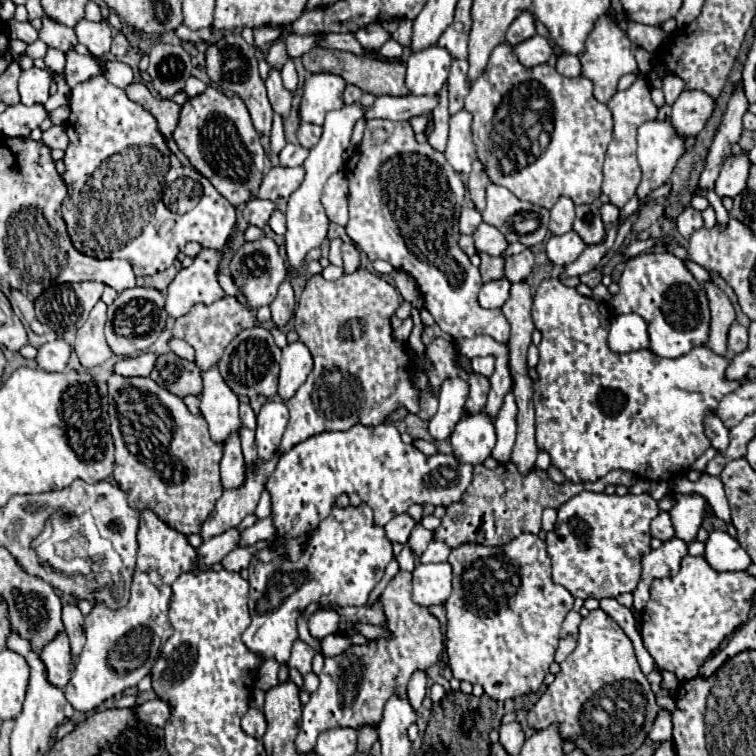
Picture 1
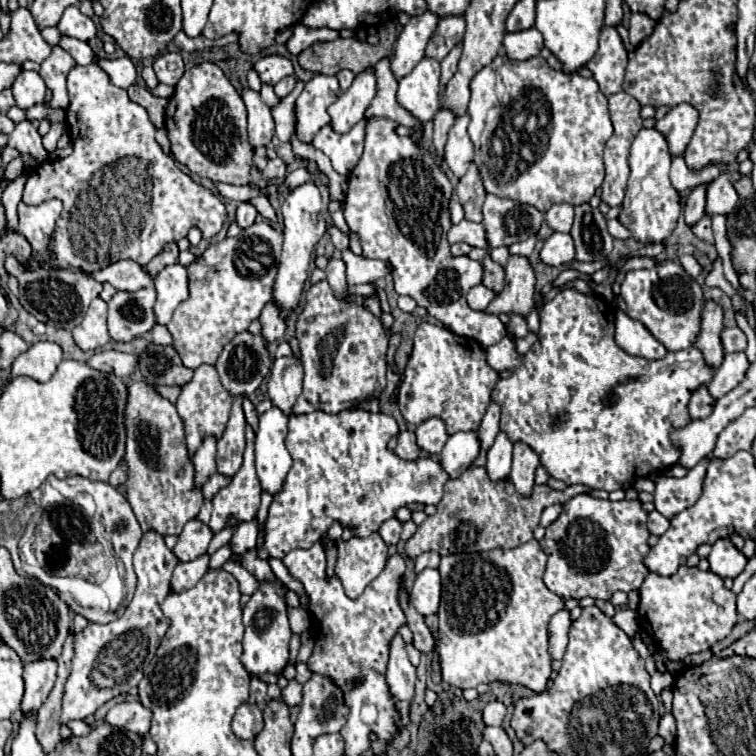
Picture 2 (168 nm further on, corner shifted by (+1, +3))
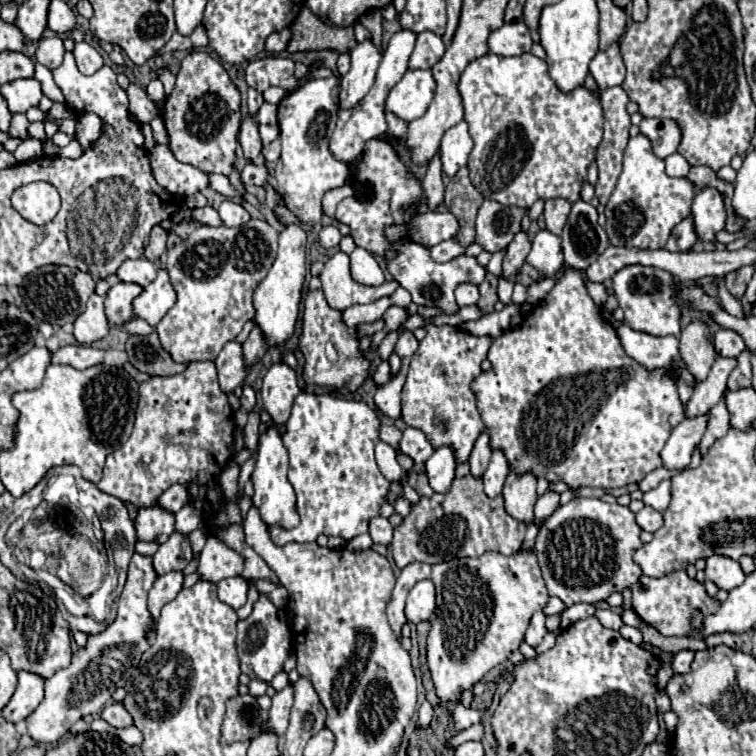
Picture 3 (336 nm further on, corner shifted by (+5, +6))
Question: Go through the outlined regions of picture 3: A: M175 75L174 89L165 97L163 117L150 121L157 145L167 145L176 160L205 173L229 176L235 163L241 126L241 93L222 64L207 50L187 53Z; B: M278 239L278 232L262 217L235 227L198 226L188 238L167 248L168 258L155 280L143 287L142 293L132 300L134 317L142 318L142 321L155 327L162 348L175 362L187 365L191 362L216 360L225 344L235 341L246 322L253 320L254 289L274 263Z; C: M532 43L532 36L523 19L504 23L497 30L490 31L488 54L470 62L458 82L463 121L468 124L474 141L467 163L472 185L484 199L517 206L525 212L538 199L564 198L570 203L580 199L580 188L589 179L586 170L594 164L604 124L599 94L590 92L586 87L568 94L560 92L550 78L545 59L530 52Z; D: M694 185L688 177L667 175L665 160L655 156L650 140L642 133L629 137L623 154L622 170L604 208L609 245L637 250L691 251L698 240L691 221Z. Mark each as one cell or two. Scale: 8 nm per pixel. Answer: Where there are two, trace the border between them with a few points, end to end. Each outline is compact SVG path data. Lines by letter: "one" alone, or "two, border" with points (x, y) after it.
A: two, border (163, 117), (168, 137), (167, 145)
B: two, border (162, 268), (169, 278), (176, 297), (175, 302), (155, 326)
C: two, border (488, 51), (505, 56), (529, 52)
D: two, border (690, 216), (684, 217), (673, 228), (665, 248)

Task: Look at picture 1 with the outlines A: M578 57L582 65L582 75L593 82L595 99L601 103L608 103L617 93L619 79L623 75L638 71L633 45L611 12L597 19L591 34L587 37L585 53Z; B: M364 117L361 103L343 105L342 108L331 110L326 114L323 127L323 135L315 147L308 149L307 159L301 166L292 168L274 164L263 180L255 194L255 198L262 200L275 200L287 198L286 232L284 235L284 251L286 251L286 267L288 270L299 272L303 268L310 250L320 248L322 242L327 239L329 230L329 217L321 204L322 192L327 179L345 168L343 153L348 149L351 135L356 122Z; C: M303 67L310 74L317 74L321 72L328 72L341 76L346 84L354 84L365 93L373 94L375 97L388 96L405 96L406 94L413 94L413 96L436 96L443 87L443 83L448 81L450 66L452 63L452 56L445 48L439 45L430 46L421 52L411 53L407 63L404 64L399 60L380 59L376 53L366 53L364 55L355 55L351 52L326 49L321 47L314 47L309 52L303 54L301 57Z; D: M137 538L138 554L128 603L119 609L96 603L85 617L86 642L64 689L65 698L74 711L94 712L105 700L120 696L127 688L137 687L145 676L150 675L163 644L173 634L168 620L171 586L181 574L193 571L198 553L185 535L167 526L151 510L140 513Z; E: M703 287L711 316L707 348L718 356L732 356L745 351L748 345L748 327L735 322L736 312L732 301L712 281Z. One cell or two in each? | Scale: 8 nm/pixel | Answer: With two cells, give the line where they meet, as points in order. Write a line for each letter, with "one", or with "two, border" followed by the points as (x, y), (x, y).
A: one
B: two, border (302, 166), (302, 181), (288, 198)
C: two, border (406, 64), (404, 86), (410, 92)
D: one
E: two, border (735, 322), (728, 329), (727, 333), (726, 347), (729, 355)

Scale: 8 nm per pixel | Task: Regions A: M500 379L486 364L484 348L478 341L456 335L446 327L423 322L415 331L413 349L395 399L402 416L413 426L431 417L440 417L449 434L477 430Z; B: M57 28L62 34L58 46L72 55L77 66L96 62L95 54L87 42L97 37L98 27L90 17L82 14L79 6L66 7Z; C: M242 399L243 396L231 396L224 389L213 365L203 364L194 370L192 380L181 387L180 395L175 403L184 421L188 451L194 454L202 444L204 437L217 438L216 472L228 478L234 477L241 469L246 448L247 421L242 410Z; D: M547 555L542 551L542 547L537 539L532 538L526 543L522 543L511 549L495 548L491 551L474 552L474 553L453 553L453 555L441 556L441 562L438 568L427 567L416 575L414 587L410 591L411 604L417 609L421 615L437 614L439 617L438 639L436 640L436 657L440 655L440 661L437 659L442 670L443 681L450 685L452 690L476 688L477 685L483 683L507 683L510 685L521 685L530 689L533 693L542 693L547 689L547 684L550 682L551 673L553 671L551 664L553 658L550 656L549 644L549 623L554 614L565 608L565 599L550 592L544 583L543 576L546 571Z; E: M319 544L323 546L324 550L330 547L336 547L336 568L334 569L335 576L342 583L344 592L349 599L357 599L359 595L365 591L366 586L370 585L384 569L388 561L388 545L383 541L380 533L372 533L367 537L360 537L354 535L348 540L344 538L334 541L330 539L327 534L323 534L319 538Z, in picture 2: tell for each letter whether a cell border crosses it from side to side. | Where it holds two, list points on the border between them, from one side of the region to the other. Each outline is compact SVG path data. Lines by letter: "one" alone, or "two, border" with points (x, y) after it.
A: one
B: two, border (62, 35), (74, 36), (86, 42)
C: two, border (233, 396), (225, 426), (221, 435), (217, 438)
D: two, border (437, 568), (441, 582), (441, 595), (437, 614)
E: one

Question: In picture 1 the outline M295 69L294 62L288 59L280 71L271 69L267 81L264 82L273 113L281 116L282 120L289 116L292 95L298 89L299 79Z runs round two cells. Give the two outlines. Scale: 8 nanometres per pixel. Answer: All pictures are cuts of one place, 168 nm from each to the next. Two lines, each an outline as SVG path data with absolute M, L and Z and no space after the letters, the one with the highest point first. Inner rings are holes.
M288 59L284 64L281 71L281 78L283 82L283 87L292 95L297 92L297 87L299 84L298 74L296 72L296 67L291 59Z
M271 69L267 81L264 83L273 113L281 116L282 120L285 120L289 116L289 112L291 112L293 96L283 87L281 71Z

